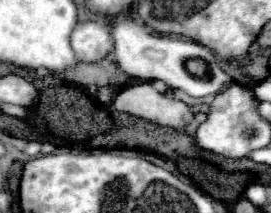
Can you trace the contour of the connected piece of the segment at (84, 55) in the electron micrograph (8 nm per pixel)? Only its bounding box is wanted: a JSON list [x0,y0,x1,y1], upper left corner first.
[72,22,114,62]

